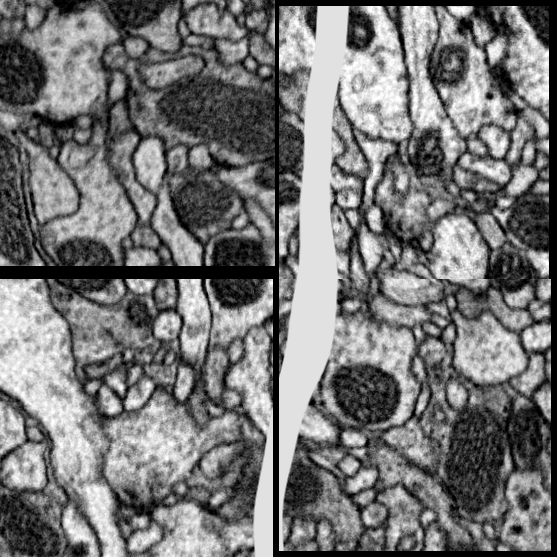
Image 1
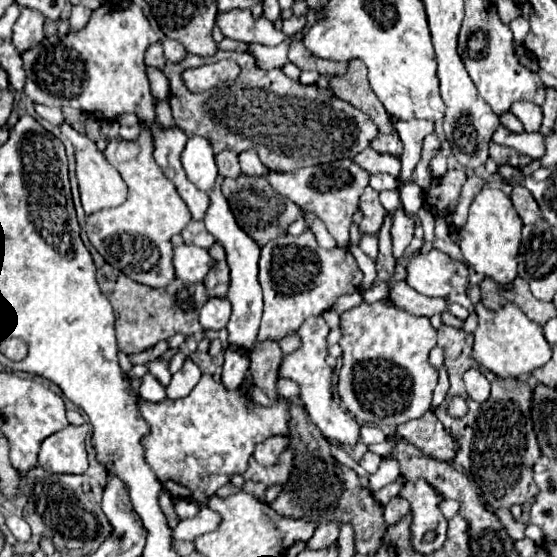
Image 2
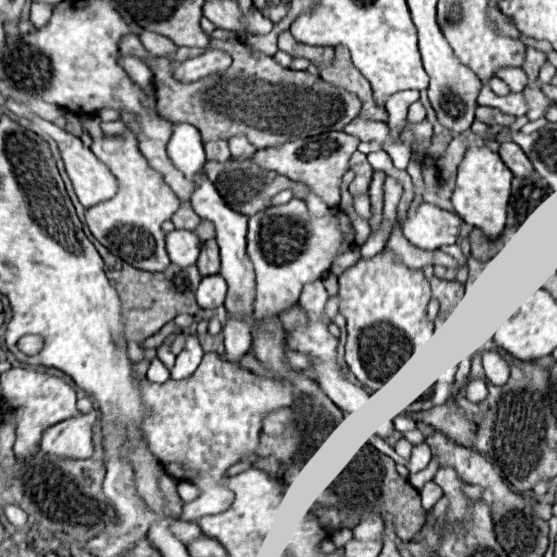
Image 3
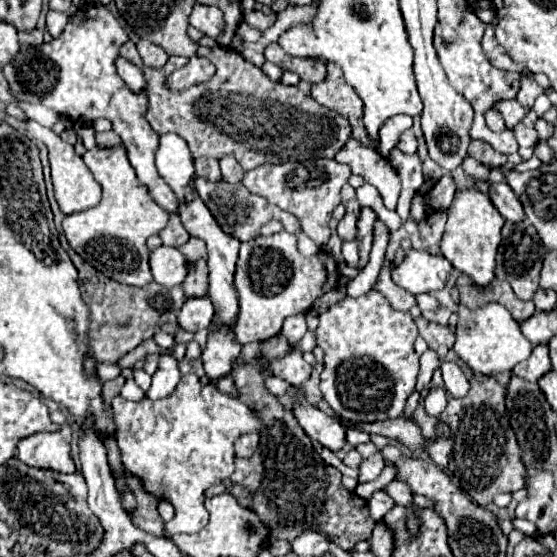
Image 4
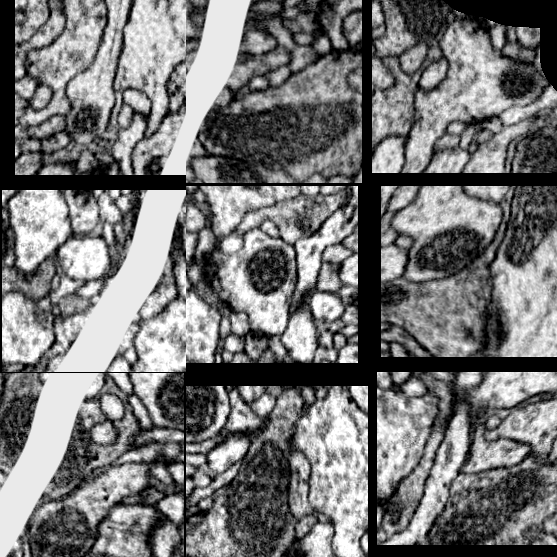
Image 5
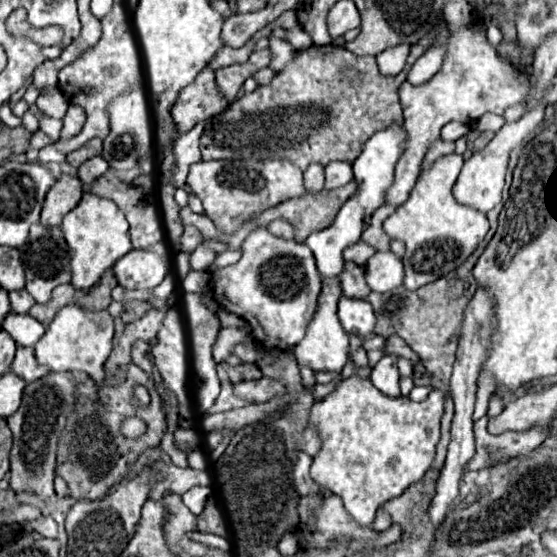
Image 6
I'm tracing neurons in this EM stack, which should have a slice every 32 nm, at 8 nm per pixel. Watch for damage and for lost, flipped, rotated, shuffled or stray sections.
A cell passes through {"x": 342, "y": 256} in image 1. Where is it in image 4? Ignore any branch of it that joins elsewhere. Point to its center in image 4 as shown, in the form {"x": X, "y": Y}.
{"x": 349, "y": 248}

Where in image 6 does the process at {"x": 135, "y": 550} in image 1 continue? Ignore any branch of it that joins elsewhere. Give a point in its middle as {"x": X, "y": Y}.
{"x": 376, "y": 445}

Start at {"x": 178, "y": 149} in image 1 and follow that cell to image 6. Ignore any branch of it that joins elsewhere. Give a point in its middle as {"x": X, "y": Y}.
{"x": 337, "y": 175}

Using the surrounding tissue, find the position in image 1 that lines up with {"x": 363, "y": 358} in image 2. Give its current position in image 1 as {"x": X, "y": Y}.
{"x": 349, "y": 366}

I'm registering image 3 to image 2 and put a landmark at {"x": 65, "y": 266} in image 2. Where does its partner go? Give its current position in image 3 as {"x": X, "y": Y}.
{"x": 74, "y": 261}

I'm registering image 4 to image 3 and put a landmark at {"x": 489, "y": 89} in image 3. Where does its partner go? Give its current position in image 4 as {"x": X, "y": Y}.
{"x": 483, "y": 122}

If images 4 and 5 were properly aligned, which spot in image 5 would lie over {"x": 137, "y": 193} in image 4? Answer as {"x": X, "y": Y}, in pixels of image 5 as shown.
{"x": 425, "y": 192}

